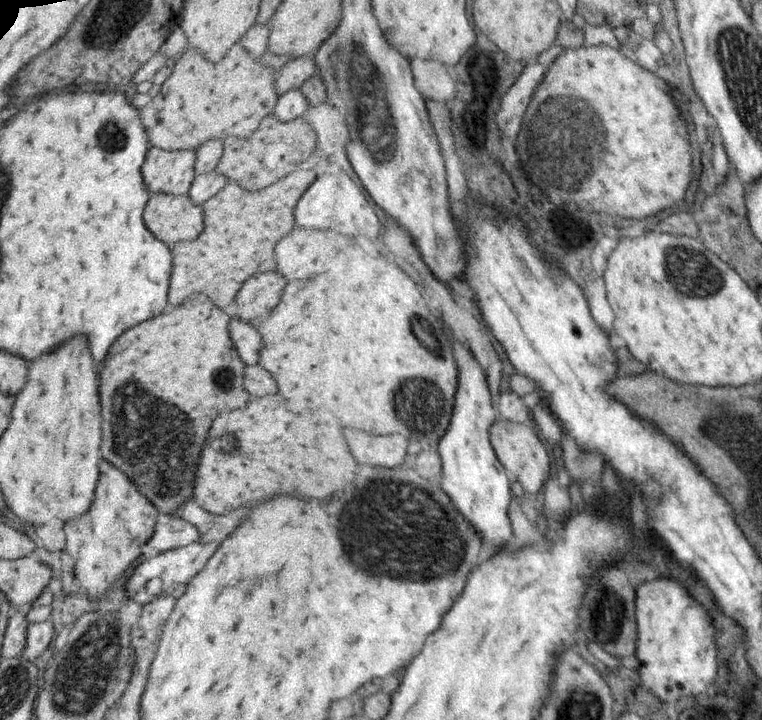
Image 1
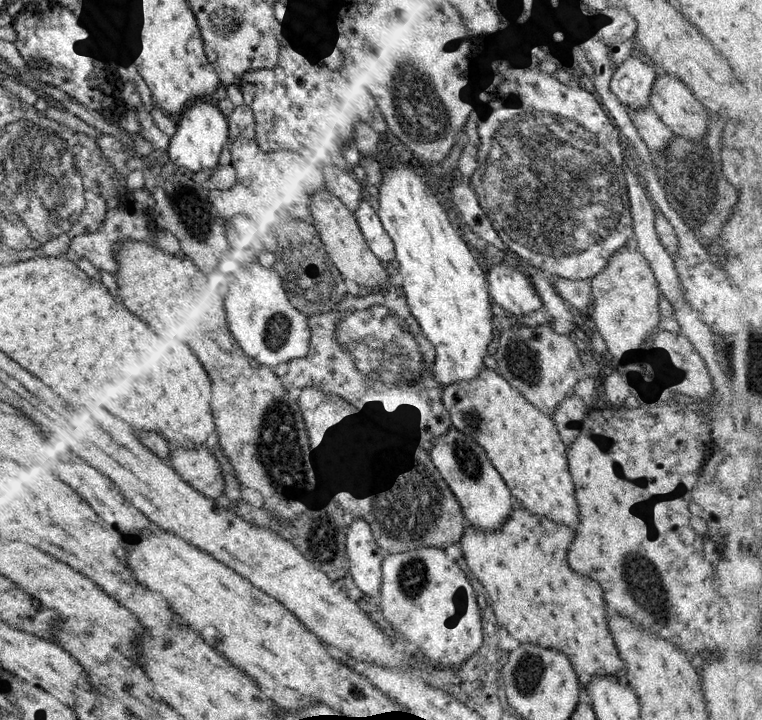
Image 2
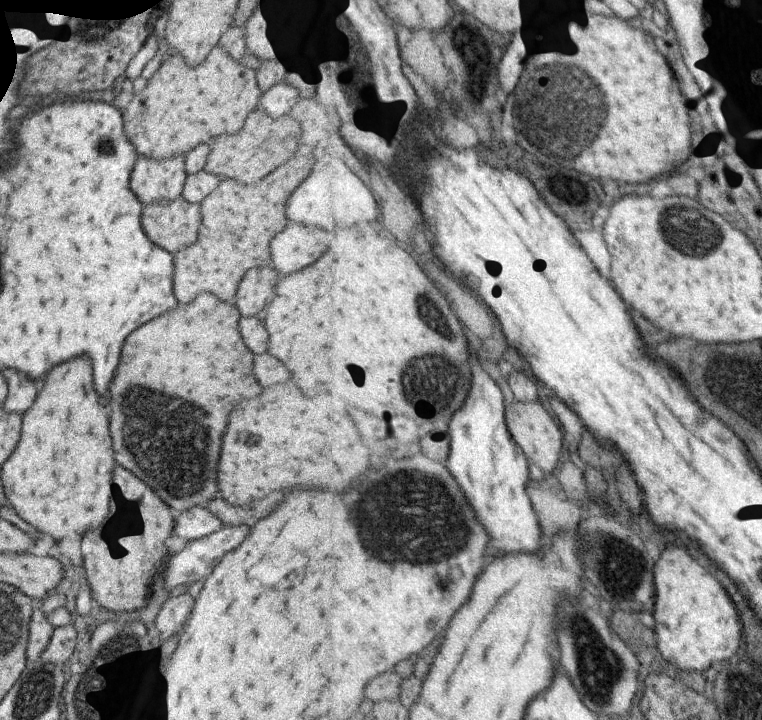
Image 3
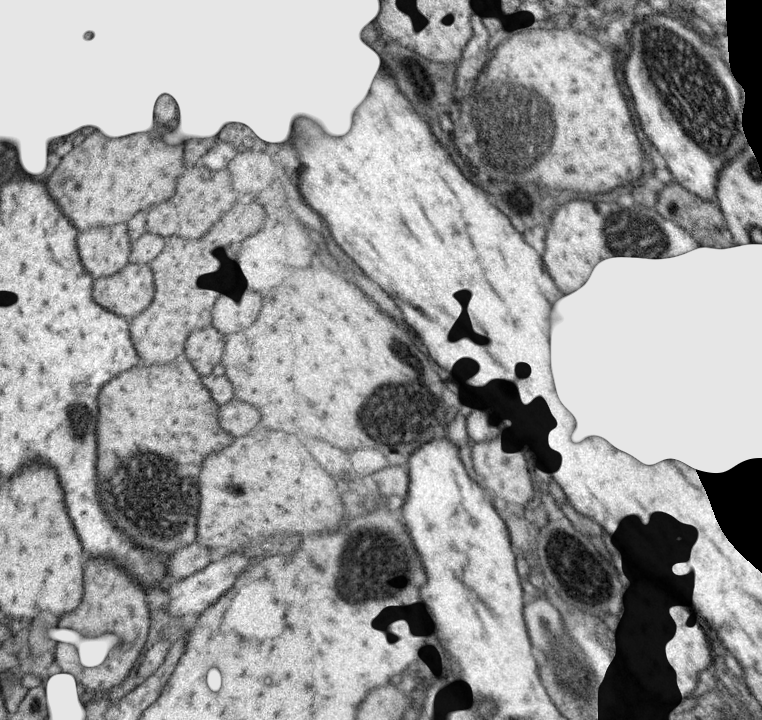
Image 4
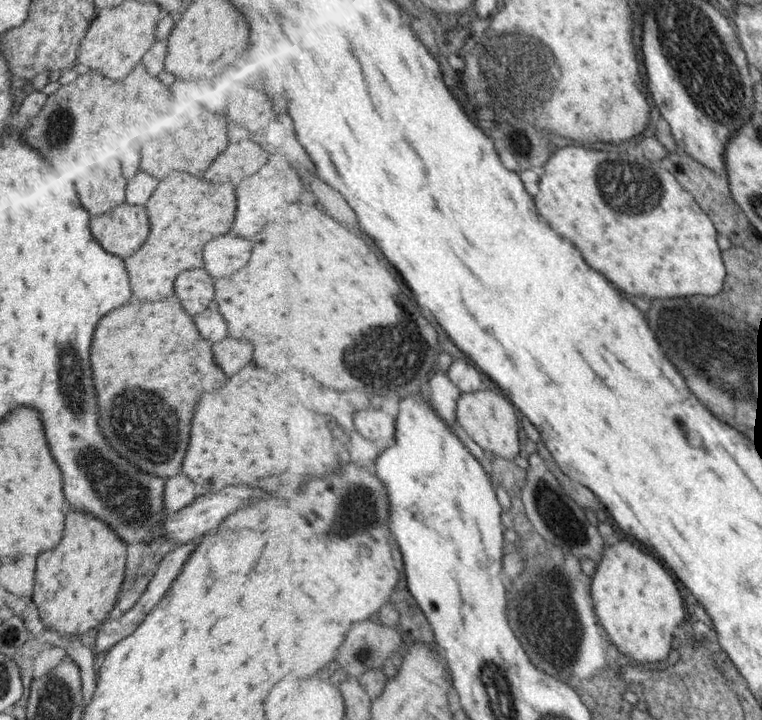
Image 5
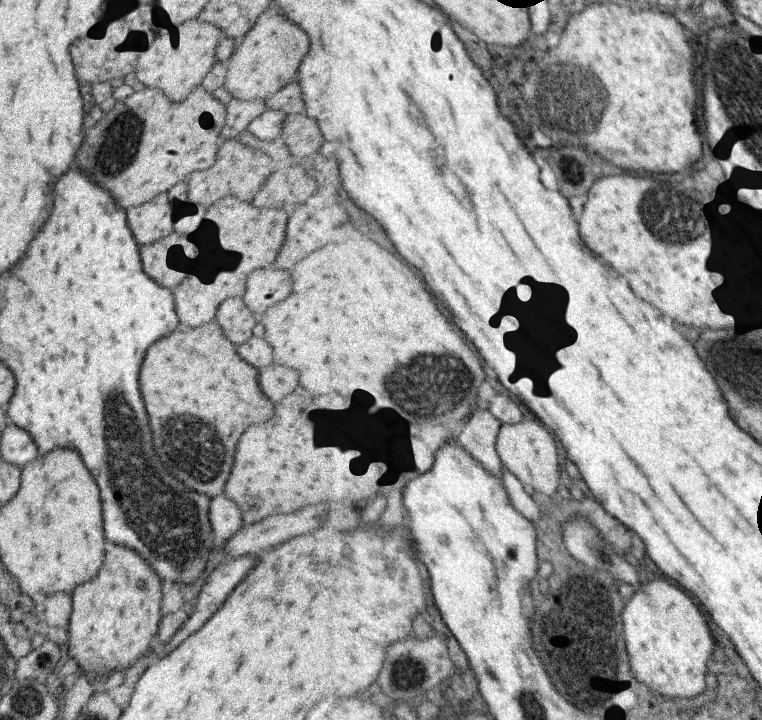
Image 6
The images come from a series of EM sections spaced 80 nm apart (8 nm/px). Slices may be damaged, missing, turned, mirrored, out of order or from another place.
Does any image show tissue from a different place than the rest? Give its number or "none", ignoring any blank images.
2

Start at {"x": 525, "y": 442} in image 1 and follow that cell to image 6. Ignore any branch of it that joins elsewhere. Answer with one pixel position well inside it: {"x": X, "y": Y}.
{"x": 528, "y": 449}

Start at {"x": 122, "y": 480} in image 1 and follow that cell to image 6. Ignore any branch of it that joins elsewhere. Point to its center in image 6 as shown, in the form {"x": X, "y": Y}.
{"x": 113, "y": 619}

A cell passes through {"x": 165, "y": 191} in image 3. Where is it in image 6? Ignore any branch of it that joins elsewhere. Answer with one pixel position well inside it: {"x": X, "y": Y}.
{"x": 150, "y": 222}

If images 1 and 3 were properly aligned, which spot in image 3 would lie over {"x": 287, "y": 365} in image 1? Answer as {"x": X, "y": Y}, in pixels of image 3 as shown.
{"x": 294, "y": 351}

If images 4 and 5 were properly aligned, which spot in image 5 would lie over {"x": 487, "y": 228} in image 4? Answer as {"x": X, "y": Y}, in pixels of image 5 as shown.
{"x": 486, "y": 175}

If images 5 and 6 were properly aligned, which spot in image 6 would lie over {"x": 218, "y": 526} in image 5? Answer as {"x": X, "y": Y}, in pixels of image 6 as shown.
{"x": 259, "y": 550}

